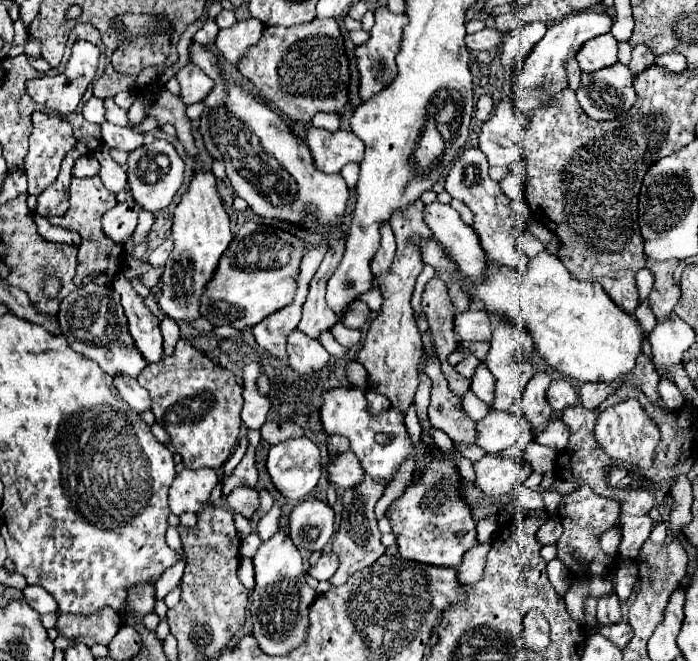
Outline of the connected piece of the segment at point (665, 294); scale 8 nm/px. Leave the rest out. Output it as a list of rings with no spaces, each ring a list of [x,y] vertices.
[[[648,257],[648,269],[654,271],[656,275],[656,283],[654,283],[654,291],[650,293],[650,305],[654,315],[658,317],[658,321],[666,321],[670,319],[670,313],[674,309],[674,305],[680,299],[680,287],[676,285],[672,273],[674,269],[680,265],[680,259],[670,259],[670,261],[654,261]]]

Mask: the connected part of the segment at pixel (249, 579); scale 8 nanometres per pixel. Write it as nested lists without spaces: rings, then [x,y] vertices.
[[[241,558],[238,567],[238,577],[246,589],[252,592],[255,585],[254,567],[251,558]]]

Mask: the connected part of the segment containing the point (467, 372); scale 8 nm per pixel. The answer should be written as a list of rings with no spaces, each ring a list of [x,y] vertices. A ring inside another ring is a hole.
[[[462,343],[458,345],[458,351],[464,355],[464,359],[456,365],[456,371],[458,371],[460,375],[464,375],[464,377],[468,377],[468,379],[470,379],[470,377],[474,375],[474,369],[478,367],[478,363],[480,363],[480,361],[478,361],[470,351],[466,351]]]

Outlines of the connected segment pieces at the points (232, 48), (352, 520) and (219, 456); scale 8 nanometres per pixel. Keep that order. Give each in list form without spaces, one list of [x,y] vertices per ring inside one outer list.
[[[246,19],[246,21],[238,21],[228,29],[220,29],[218,37],[216,37],[216,49],[224,55],[226,61],[230,61],[232,65],[238,65],[238,59],[242,59],[242,55],[246,55],[246,51],[250,47],[254,47],[254,43],[258,43],[258,39],[262,37],[264,25],[260,19]]]
[[[364,477],[364,483],[358,485],[356,489],[344,491],[342,501],[344,501],[344,513],[342,513],[342,521],[340,521],[340,529],[334,535],[334,543],[332,549],[340,559],[340,567],[336,571],[336,575],[330,579],[332,585],[340,585],[344,583],[352,573],[360,571],[362,567],[370,567],[380,555],[384,555],[386,547],[380,541],[380,529],[378,529],[378,521],[374,517],[374,505],[376,501],[382,497],[384,489],[382,485],[378,485],[376,481],[372,481],[372,477]]]
[[[180,339],[174,355],[150,363],[138,377],[138,383],[150,393],[156,423],[170,433],[172,445],[188,469],[218,469],[228,461],[236,449],[242,423],[242,385],[236,383],[228,369],[218,367],[188,339]]]

